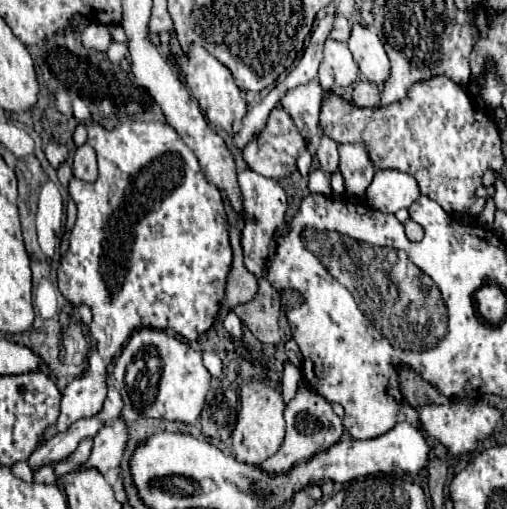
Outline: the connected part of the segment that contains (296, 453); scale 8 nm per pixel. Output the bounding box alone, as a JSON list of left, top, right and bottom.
[261,386,343,474]

